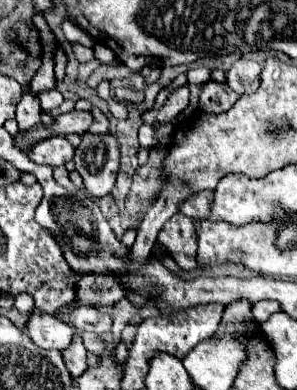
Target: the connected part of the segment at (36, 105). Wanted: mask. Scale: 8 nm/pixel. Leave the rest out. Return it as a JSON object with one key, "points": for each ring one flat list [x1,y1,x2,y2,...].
{"points":[[24,87,24,95,16,107,16,121,20,125,20,131,32,129,40,123,40,101,30,91,30,87]]}

